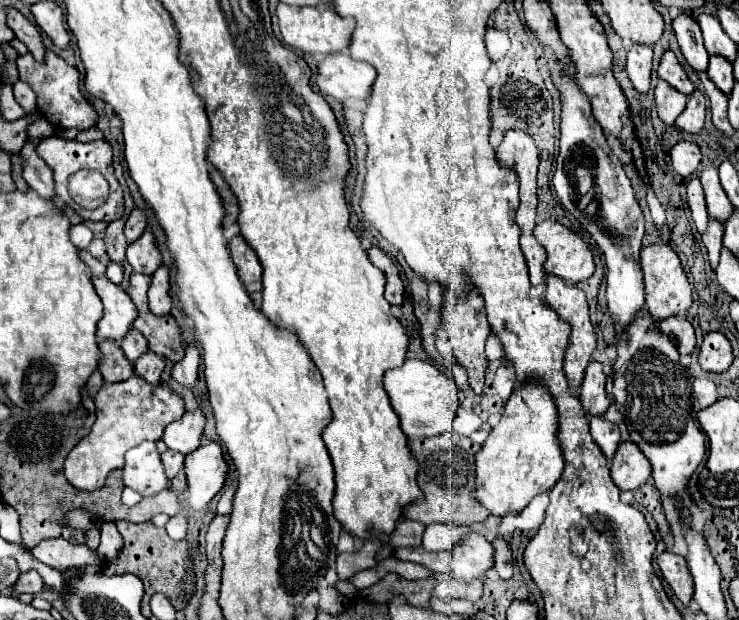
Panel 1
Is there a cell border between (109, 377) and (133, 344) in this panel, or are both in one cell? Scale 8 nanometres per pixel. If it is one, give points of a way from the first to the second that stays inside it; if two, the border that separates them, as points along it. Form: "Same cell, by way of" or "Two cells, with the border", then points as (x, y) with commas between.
Two cells, with the border (119, 342), (120, 347), (124, 352), (125, 358), (128, 358), (133, 364)

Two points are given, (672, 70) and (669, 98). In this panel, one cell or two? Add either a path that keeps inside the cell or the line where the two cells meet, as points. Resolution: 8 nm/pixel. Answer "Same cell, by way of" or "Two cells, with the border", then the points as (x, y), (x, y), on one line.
Two cells, with the border (660, 80), (665, 81), (670, 87), (687, 95), (689, 98)

